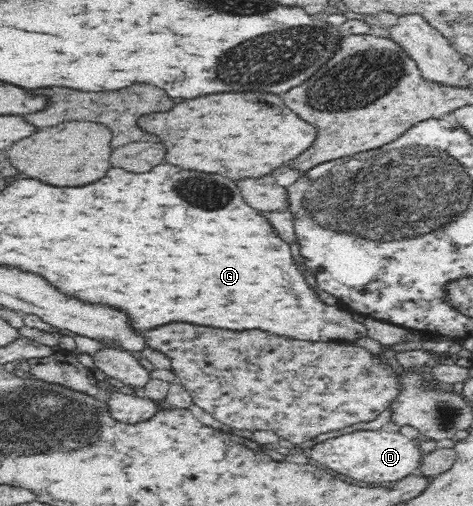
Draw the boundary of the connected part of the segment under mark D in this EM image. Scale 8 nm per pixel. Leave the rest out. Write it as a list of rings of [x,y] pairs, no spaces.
[[[382,430],[345,433],[340,437],[317,443],[308,452],[312,456],[311,462],[330,469],[334,474],[343,474],[351,480],[370,484],[397,482],[416,474],[424,454],[418,443],[400,432]]]

